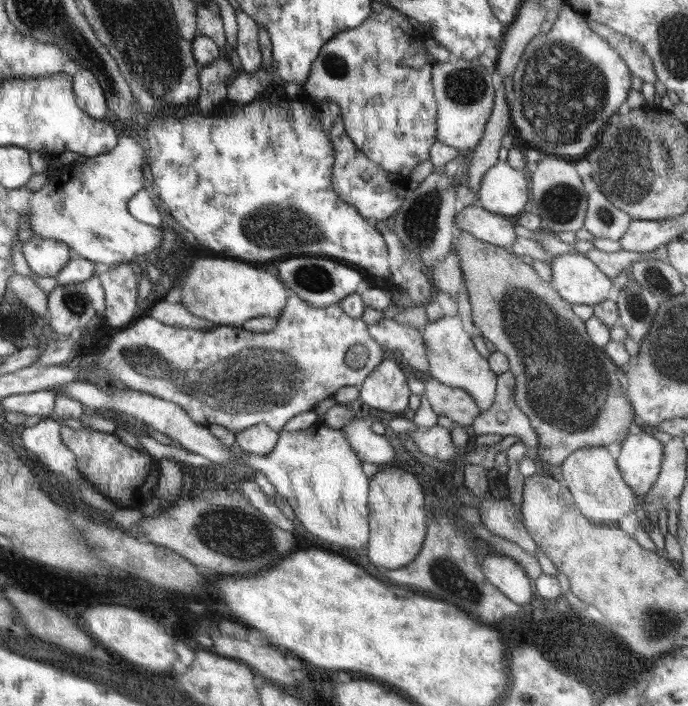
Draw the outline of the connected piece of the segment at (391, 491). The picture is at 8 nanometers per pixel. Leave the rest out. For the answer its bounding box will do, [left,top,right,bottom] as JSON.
[368,465,426,570]

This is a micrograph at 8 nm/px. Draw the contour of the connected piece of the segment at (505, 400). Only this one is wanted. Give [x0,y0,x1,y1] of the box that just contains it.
[472,371,540,451]

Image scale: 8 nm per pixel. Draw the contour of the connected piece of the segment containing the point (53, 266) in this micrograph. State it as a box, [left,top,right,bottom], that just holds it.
[21,234,73,276]

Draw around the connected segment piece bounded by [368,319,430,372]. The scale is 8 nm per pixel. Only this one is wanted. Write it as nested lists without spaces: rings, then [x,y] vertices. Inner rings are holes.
[[[384,319],[376,324],[368,325],[368,333],[384,349],[400,350],[405,364],[413,369],[426,372],[430,368],[427,359],[427,348],[424,345],[421,329],[409,325],[398,324],[393,319]]]

